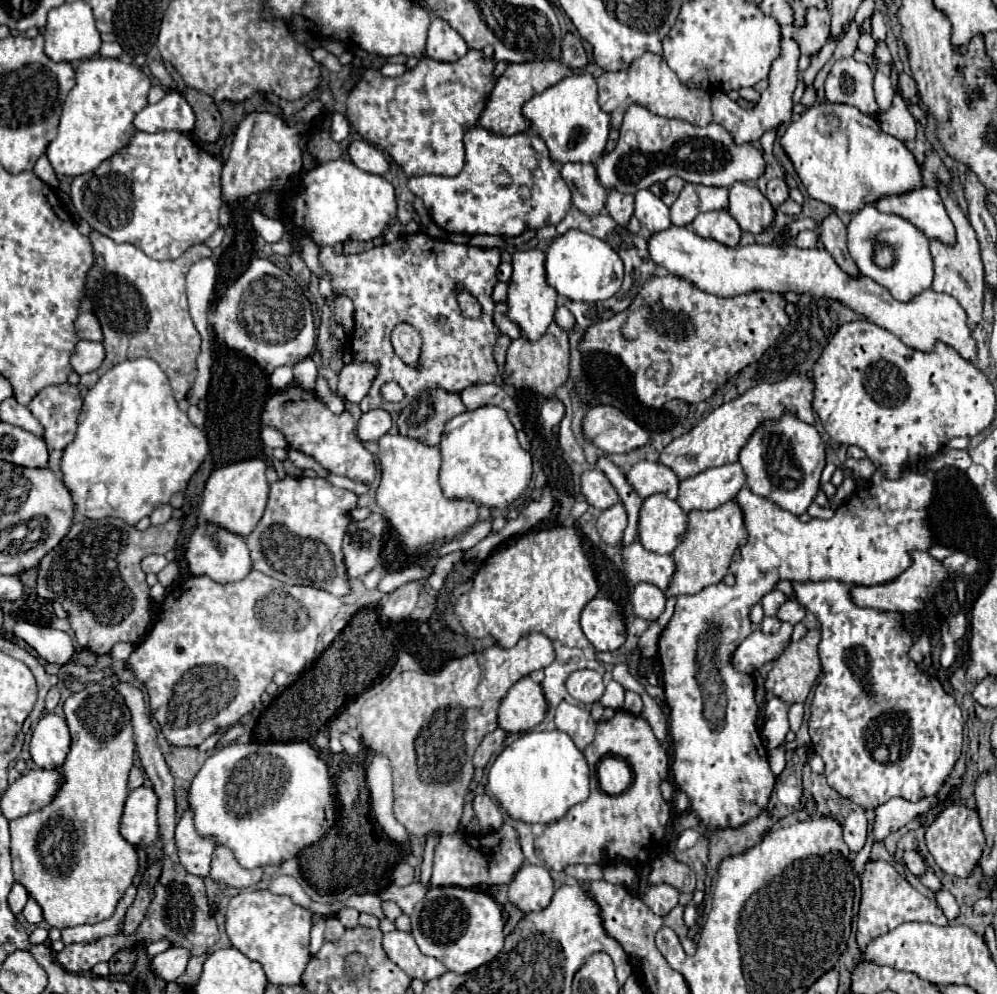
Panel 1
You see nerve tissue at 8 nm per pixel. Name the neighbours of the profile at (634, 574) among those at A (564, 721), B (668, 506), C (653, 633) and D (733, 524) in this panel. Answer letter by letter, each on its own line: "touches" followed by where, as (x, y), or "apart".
A: apart
B: touches (651, 550)
C: apart
D: touches (672, 573)

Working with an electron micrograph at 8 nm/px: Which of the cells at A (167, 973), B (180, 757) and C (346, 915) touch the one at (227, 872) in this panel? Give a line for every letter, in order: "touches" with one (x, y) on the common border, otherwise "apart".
A: apart
B: apart
C: apart

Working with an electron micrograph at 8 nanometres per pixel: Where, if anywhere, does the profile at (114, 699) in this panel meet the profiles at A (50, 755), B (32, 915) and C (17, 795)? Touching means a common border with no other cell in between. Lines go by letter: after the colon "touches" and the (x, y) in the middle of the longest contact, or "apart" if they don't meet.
A: touches (70, 740)
B: touches (38, 904)
C: touches (49, 802)

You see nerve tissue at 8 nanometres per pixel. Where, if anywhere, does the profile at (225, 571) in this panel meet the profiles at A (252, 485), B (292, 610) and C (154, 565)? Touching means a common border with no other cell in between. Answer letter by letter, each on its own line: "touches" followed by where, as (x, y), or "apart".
A: touches (221, 527)
B: touches (219, 582)
C: apart

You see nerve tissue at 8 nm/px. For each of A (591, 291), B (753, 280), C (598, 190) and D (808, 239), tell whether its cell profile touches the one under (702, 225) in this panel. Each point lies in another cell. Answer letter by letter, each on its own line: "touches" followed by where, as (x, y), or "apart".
A: apart
B: touches (711, 238)
C: apart
D: apart

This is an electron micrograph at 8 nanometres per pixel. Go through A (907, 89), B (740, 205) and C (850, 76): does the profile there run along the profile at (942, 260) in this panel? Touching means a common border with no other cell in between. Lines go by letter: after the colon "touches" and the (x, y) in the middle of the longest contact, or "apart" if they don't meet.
A: apart
B: apart
C: apart

